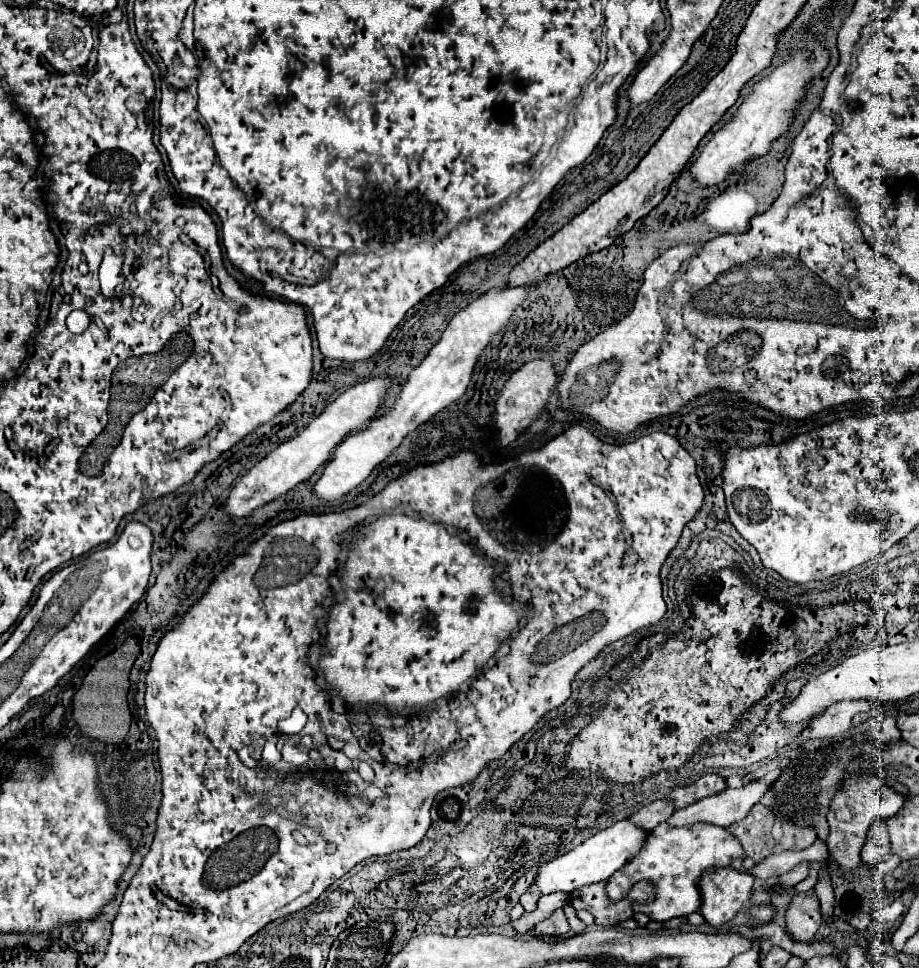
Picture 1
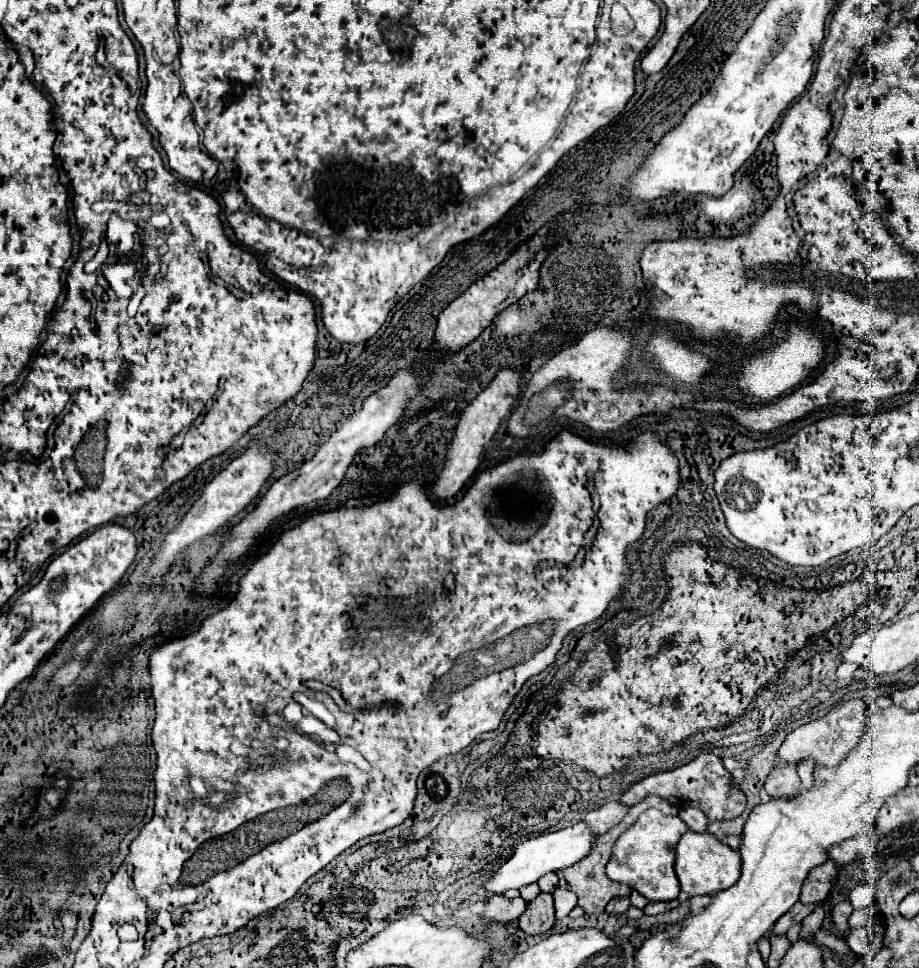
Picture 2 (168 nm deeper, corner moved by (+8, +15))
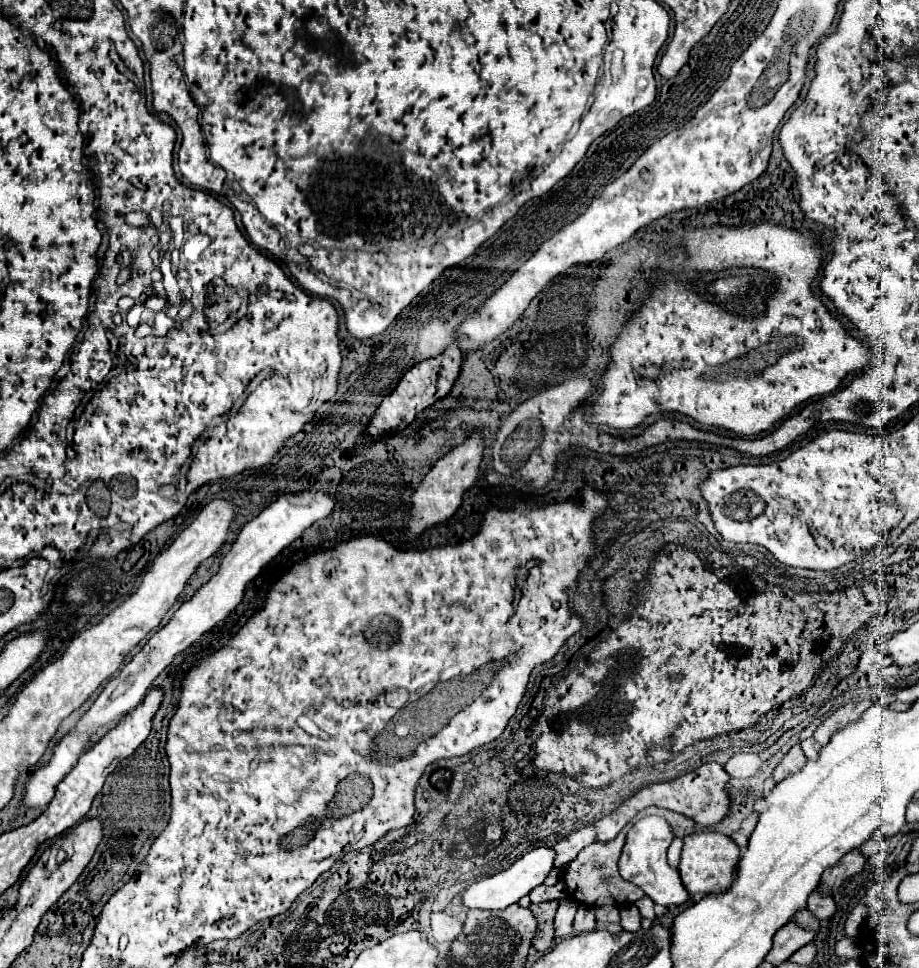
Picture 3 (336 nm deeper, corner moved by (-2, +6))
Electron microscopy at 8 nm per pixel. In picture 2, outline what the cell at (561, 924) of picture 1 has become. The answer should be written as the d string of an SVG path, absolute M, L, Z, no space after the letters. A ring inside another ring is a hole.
M541 893L537 899L533 899L525 913L517 919L519 927L529 933L529 935L537 935L537 933L545 933L555 925L555 903L553 903L553 895L551 893Z

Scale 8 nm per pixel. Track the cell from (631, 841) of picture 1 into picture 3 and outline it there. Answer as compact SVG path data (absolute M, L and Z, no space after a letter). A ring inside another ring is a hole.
M533 848L525 856L521 856L511 868L501 870L493 876L487 876L479 882L473 882L461 896L465 908L479 908L479 910L503 910L515 902L519 902L525 894L529 894L535 886L543 884L545 876L553 868L555 852L551 848Z

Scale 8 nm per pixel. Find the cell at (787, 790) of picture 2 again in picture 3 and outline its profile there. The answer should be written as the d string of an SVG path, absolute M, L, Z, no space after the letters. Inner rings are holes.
M795 744L795 746L783 756L783 760L777 764L777 768L775 768L775 772L773 772L773 778L779 782L779 780L787 778L789 774L801 770L803 764L805 764L805 754L803 754L801 746Z

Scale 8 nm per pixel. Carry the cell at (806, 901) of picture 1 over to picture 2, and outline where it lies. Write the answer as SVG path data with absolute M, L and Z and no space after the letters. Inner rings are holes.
M825 861L825 865L819 865L817 869L813 869L813 873L809 873L809 877L803 881L803 889L801 889L801 903L817 903L817 901L825 901L835 875L837 875L837 865L833 861Z

